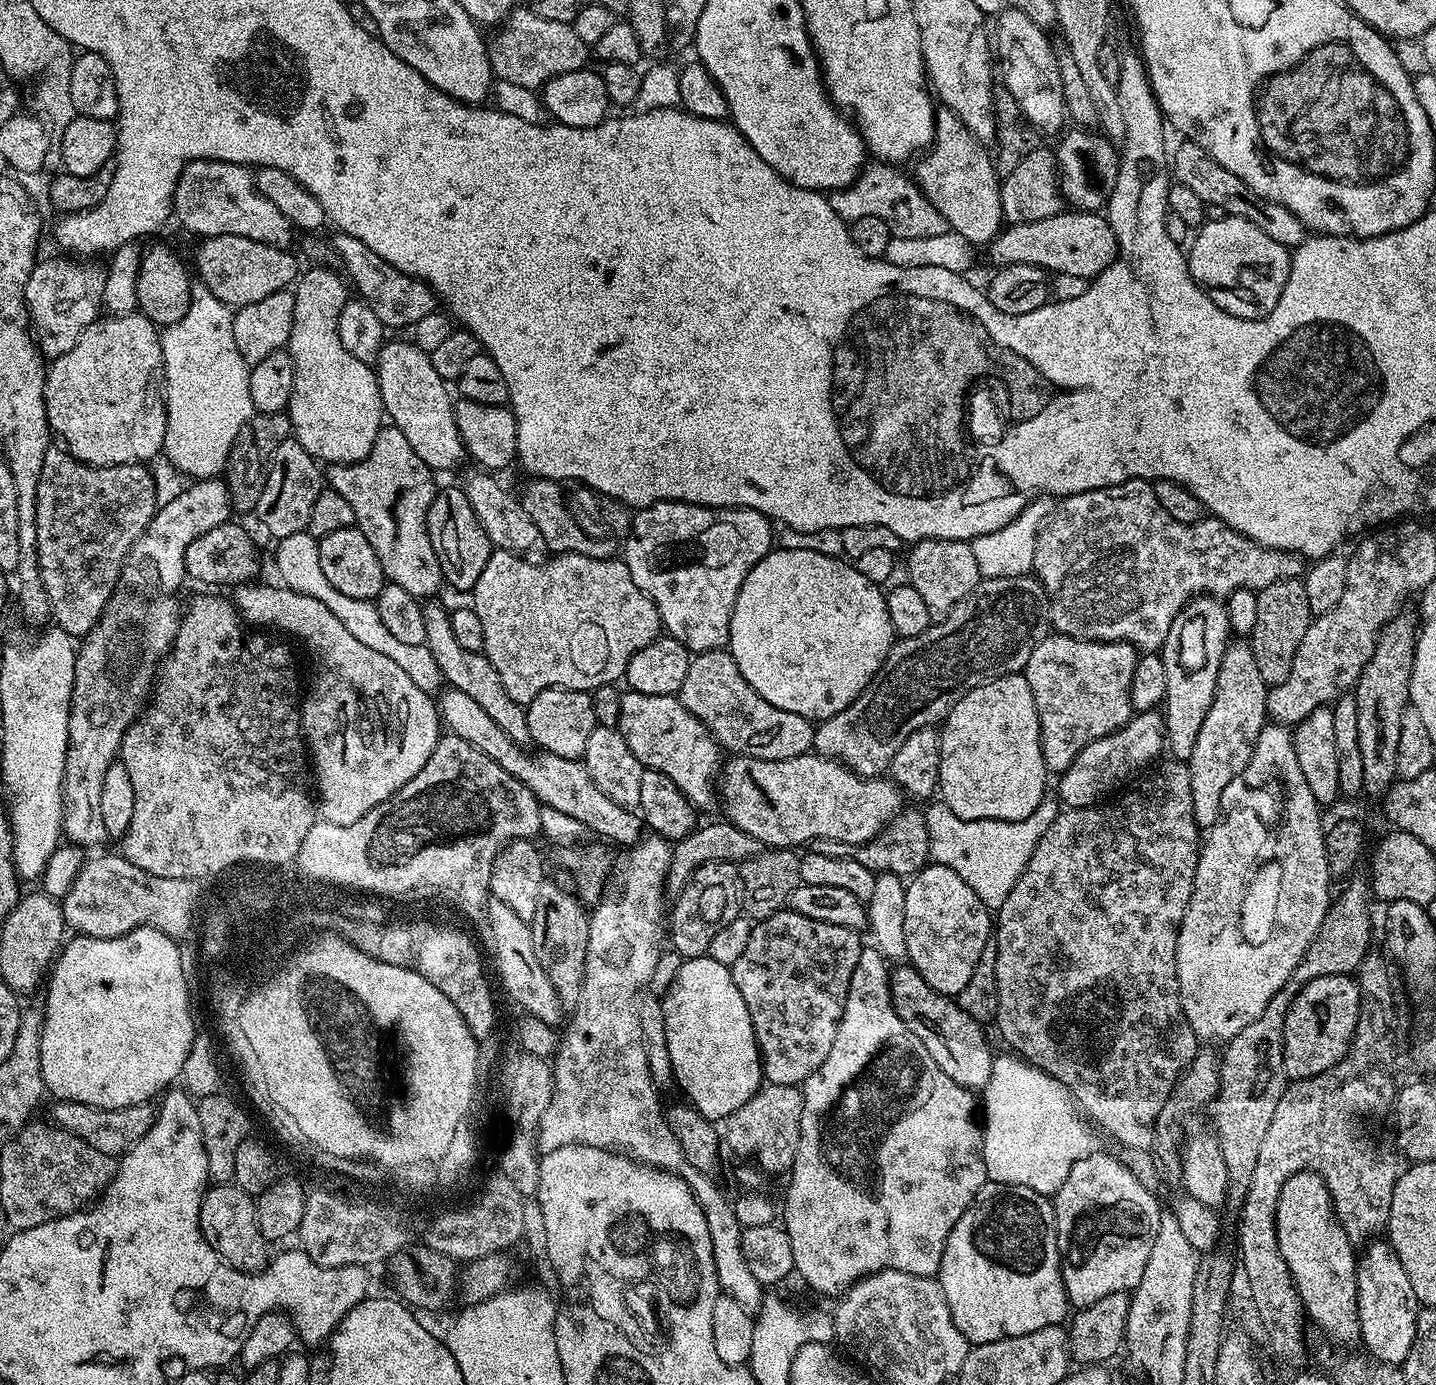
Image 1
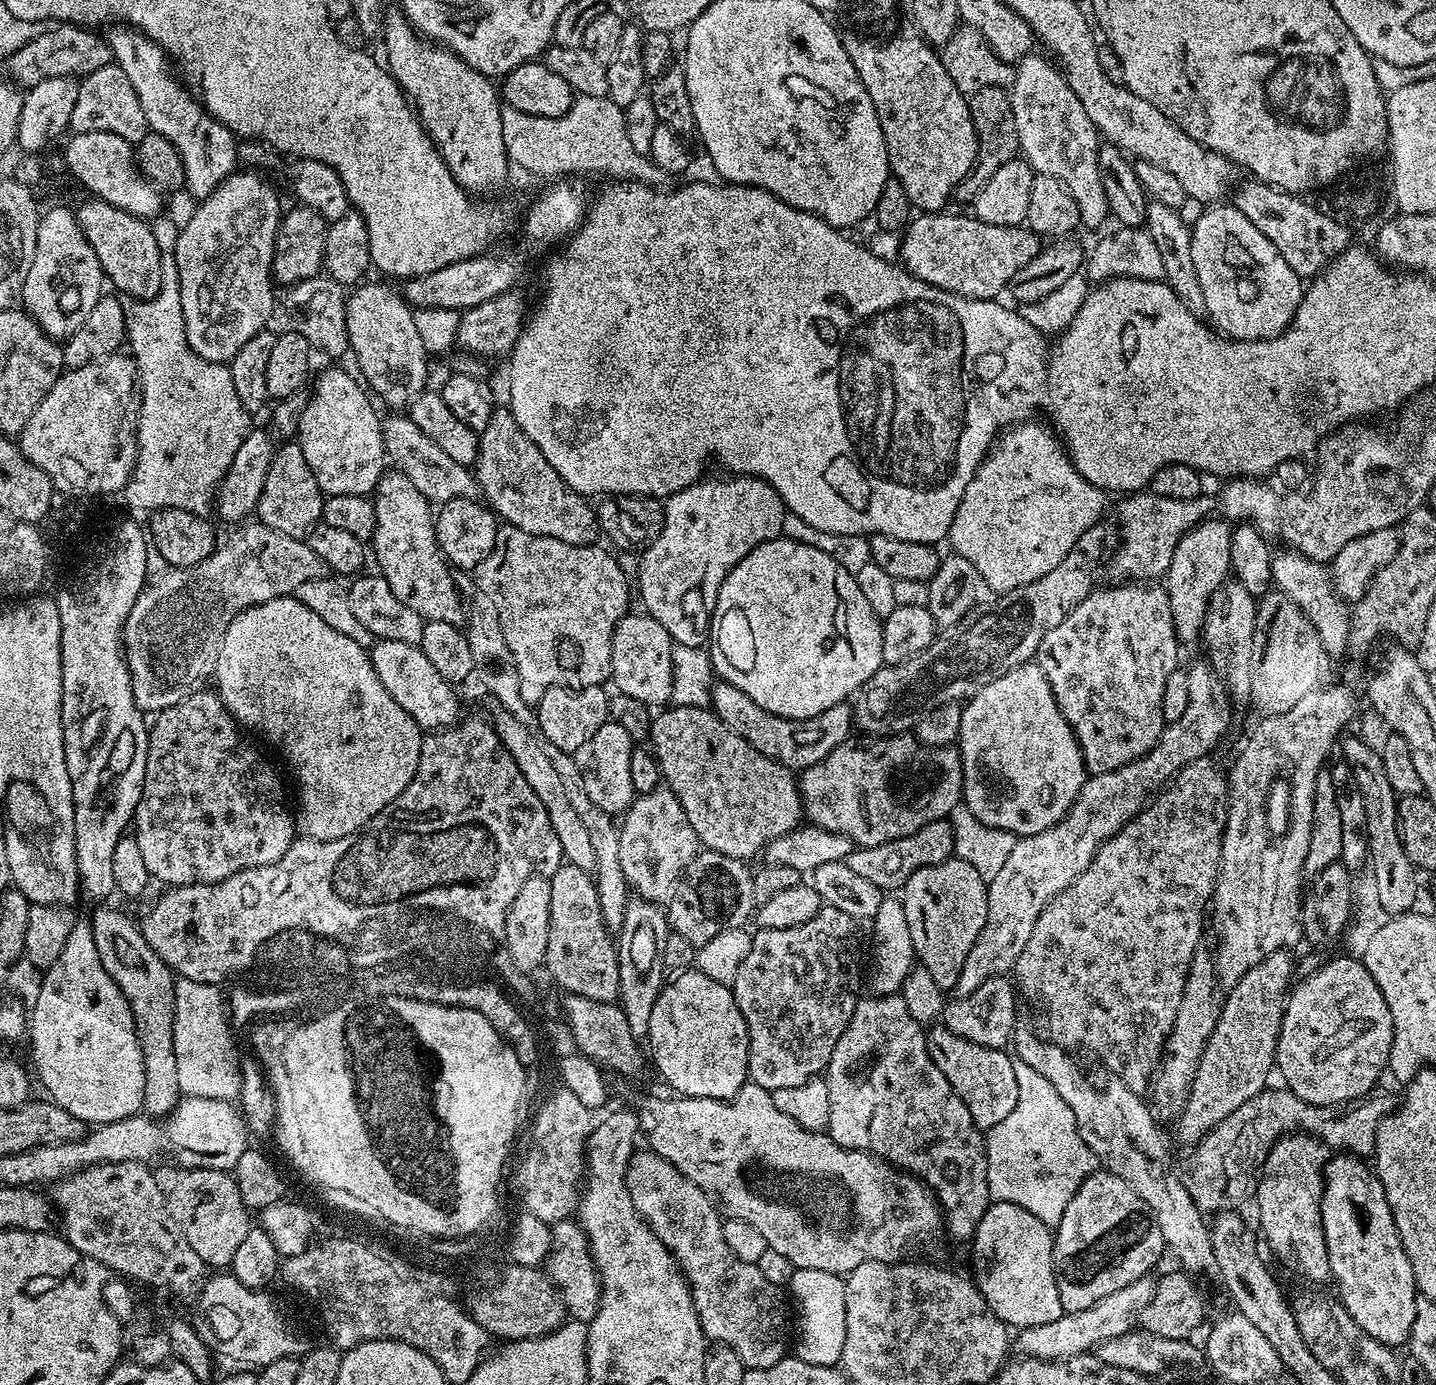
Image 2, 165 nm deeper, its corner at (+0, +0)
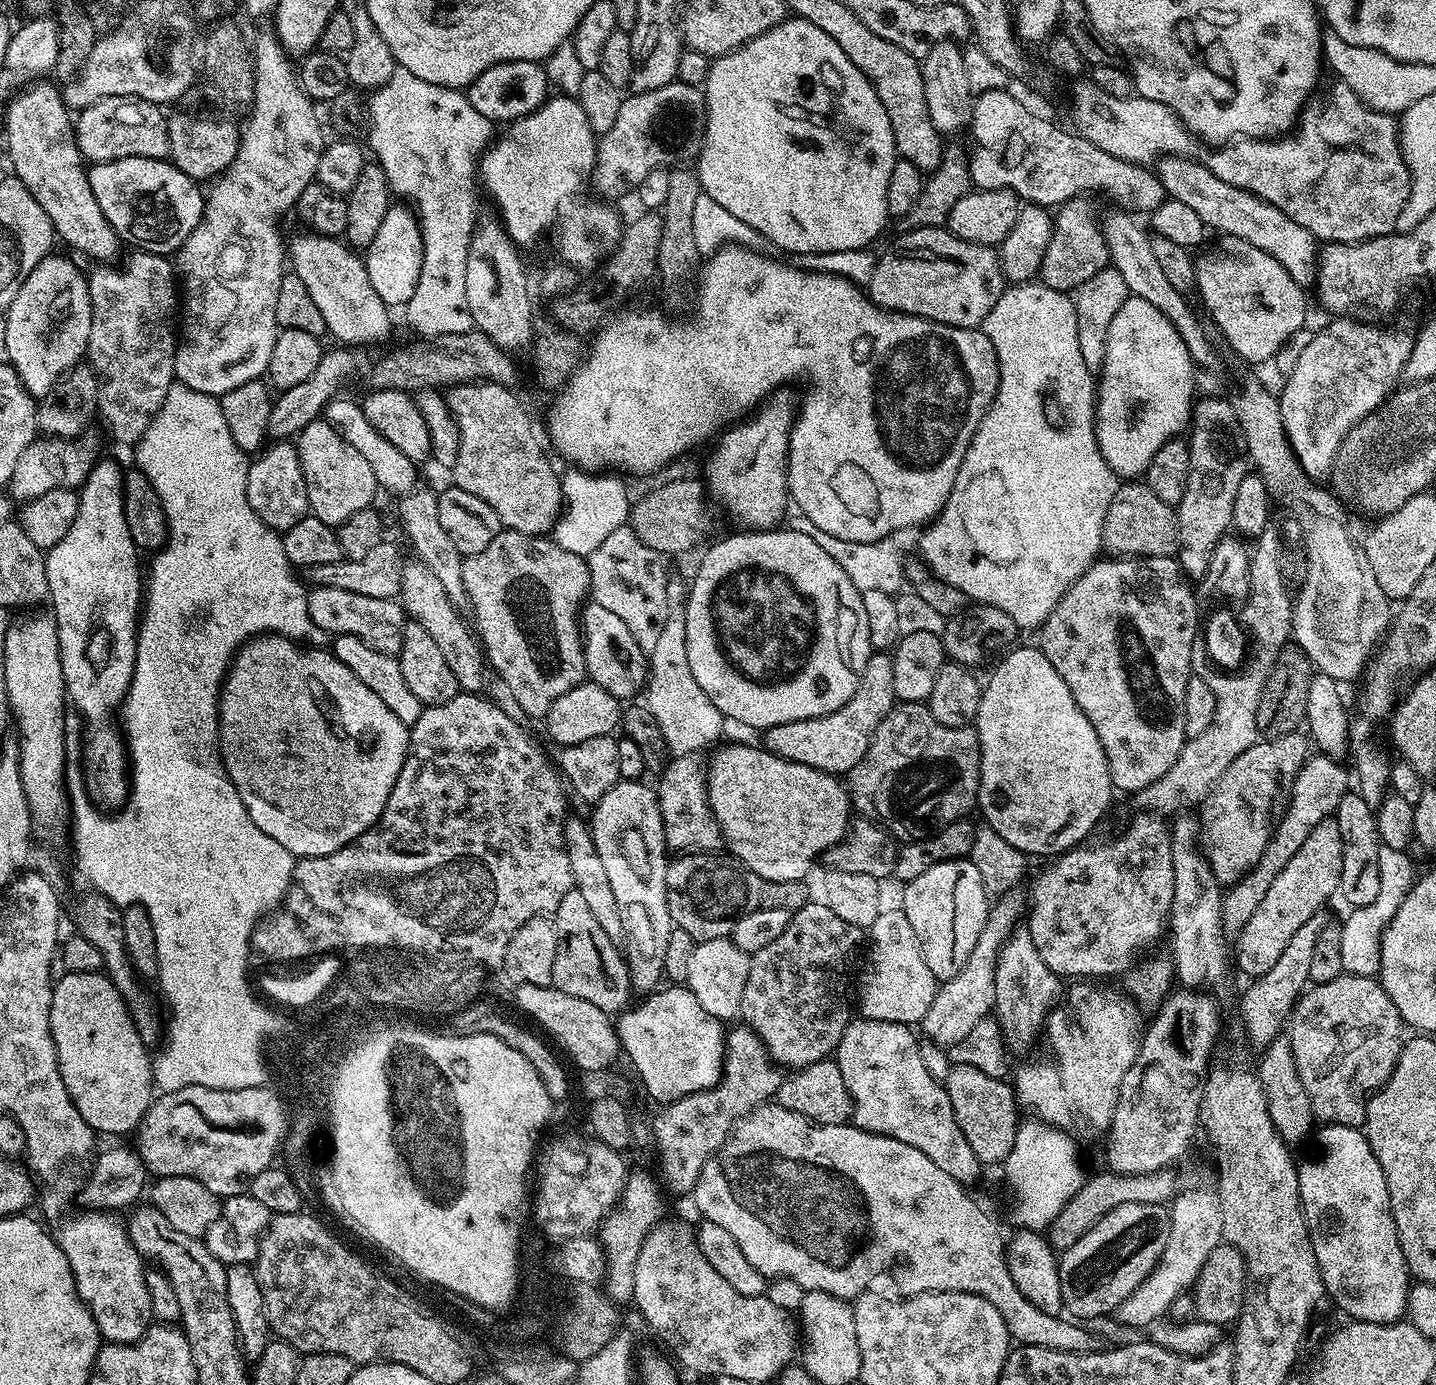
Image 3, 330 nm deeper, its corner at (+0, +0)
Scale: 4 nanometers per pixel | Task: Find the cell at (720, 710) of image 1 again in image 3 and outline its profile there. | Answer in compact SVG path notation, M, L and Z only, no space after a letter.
M876 650L866 662L864 673L860 675L858 690L854 690L846 706L838 706L838 710L822 714L818 718L806 718L763 729L762 747L778 758L798 762L814 770L829 774L847 774L868 753L872 736L878 730L882 718L886 718L886 714L896 703L892 657L887 651Z

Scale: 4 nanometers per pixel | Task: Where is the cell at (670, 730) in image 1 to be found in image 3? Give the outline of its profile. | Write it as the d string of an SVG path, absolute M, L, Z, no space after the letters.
M728 744L725 748L718 749L712 756L712 765L708 764L706 768L708 805L712 809L712 815L716 818L716 825L720 827L720 834L726 848L728 844L727 851L735 856L740 863L747 866L753 874L760 876L761 880L773 880L774 882L803 881L817 861L823 857L824 851L837 844L843 838L844 833L848 831L850 827L850 815L848 816L850 793L841 781L839 784L836 780L839 779L835 775L822 770L814 770L810 766L802 766L798 762L783 760L772 752L764 751L763 747L751 748L748 744Z

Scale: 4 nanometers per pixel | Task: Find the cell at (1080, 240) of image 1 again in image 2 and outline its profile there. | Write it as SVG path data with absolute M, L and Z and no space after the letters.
M947 211L917 215L903 233L898 256L913 276L955 296L996 300L999 292L1011 285L1014 274L1041 250L1041 237L1027 226L990 226L990 222L982 222L972 214L948 215Z

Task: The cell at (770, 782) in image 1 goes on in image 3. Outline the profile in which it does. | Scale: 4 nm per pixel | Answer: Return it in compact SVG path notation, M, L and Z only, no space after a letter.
M907 702L897 703L882 718L878 730L872 736L872 741L868 747L868 753L863 756L852 771L847 773L846 787L850 793L850 804L853 809L856 808L861 817L865 820L873 820L875 824L880 825L890 833L897 841L911 842L913 840L924 840L928 836L936 833L939 828L945 828L946 825L952 824L955 820L965 819L969 815L968 811L975 809L978 804L980 794L980 743L975 727L955 728L954 726L942 726L934 714L930 714L927 703L909 704Z

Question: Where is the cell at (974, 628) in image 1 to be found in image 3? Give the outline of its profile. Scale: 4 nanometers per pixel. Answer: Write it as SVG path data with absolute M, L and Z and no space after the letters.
M1121 483L1106 510L1102 548L1112 558L1175 557L1180 550L1180 535L1173 505L1162 502L1162 498L1158 498L1147 483Z

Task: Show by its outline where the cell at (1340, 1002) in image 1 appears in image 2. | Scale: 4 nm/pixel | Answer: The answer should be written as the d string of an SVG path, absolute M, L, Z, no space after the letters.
M1356 959L1334 960L1327 964L1318 968L1302 984L1297 983L1287 997L1275 1062L1278 1076L1280 1072L1281 1078L1285 1080L1281 1081L1289 1092L1302 1098L1302 1102L1323 1108L1347 1106L1365 1099L1373 1091L1371 1088L1379 1082L1380 1075L1385 1075L1392 1046L1390 1008L1364 963Z

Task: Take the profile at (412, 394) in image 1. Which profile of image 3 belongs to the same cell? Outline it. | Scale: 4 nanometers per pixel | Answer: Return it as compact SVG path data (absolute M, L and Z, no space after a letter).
M307 234L290 244L290 268L302 286L314 298L324 319L324 327L337 336L339 343L376 344L388 336L389 305L378 298L378 290L370 286L370 274L363 259L343 239L335 236Z

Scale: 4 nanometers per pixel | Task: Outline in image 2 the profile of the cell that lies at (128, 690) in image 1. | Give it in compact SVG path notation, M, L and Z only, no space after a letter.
M244 522L233 528L236 529L225 540L223 537L216 551L202 562L189 568L168 568L160 575L153 575L130 606L123 630L124 649L129 661L135 662L131 665L132 692L145 713L159 714L165 708L172 708L213 679L222 634L226 634L226 626L230 626L239 612L254 604L299 593L303 584L325 575L322 558L301 537L278 534L278 530L270 530L270 526L259 522Z

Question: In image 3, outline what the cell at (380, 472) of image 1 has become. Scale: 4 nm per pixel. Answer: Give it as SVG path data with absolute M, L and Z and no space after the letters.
M419 562L405 563L402 582L400 583L399 603L411 619L416 620L430 633L430 638L438 642L442 655L450 666L454 678L460 683L461 689L473 694L479 693L484 684L484 668L486 670L486 655L473 629L460 617L457 605L442 590L442 582L438 582L434 570Z

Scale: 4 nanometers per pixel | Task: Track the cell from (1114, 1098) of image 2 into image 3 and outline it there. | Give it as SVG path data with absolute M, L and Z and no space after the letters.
M1020 926L1017 927L1016 931L1009 936L1006 943L1000 948L1000 957L998 958L998 962L996 963L996 969L994 970L994 994L996 995L996 1006L994 1009L994 1015L997 1020L1000 1021L1000 1028L1004 1032L1004 1040L1009 1049L1012 1048L1016 1052L1024 1052L1028 1047L1031 1046L1032 1043L1036 1040L1036 1035L1041 1035L1042 1029L1045 1027L1046 1021L1050 1015L1050 1013L1057 1007L1056 1004L1061 1003L1062 1000L1062 988L1060 992L1060 984L1062 984L1061 977L1058 977L1054 974L1054 970L1050 970L1050 966L1046 966L1046 962L1042 962L1041 956L1038 955L1038 950L1034 950L1034 938L1030 938L1030 934L1028 933L1027 927Z

